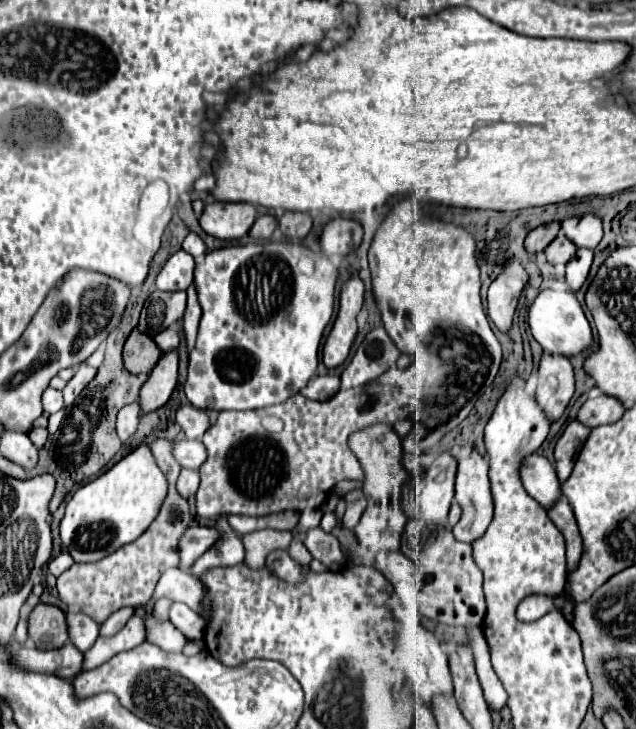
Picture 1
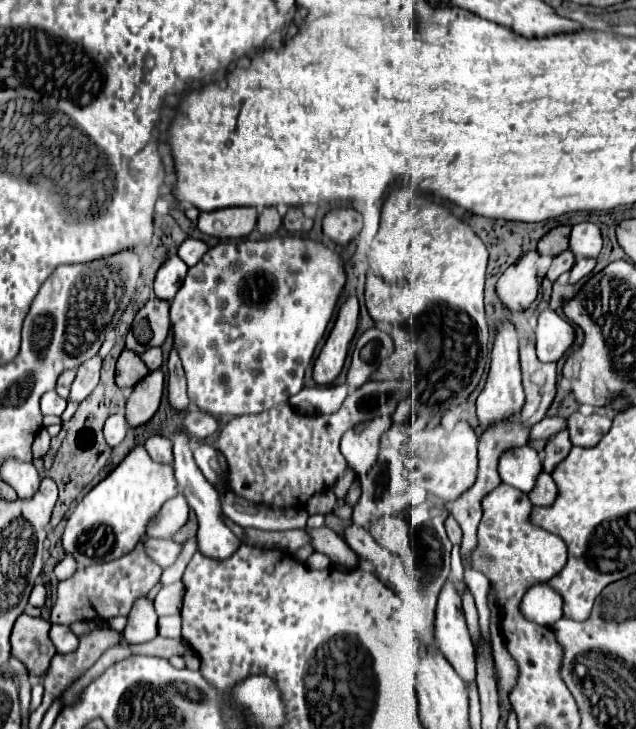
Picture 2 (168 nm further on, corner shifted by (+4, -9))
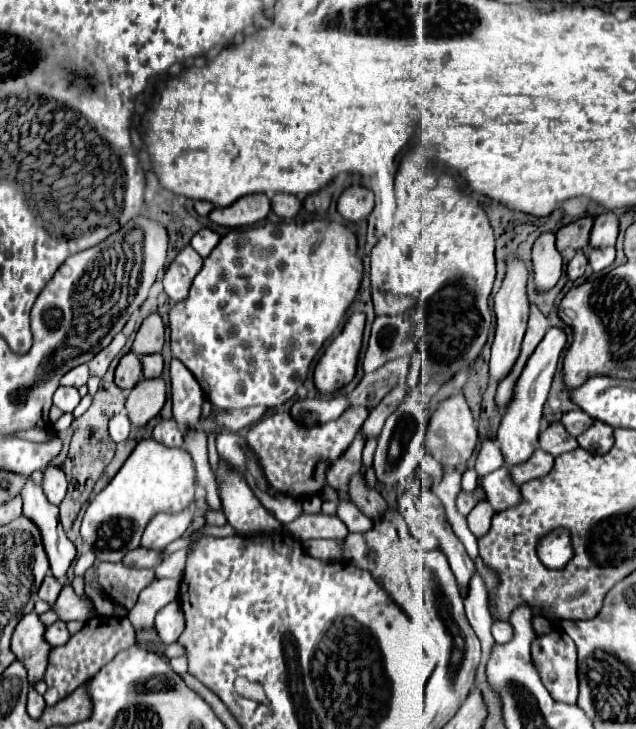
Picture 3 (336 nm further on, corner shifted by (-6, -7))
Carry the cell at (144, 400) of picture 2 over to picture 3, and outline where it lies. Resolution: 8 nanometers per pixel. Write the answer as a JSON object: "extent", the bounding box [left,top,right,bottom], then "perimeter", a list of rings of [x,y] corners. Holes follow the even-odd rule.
{"extent":[126,378,166,426],"perimeter":[[[162,378],[140,380],[126,400],[126,410],[132,426],[144,426],[152,420],[166,402],[166,384]]]}

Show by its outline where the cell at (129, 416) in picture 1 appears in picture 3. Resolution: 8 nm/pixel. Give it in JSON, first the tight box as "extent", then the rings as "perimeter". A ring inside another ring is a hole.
{"extent":[110,412,130,442],"perimeter":[[[124,412],[116,414],[112,420],[110,420],[110,436],[114,442],[124,442],[128,440],[130,436],[130,420]]]}

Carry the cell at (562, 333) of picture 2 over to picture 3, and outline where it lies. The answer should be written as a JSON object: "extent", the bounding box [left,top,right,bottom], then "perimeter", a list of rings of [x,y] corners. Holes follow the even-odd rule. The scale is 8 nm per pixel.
{"extent":[498,326,568,468],"perimeter":[[[564,326],[548,328],[544,340],[538,344],[534,354],[530,356],[530,360],[528,360],[528,364],[524,368],[524,374],[518,380],[516,396],[510,402],[510,406],[506,408],[506,414],[502,416],[502,422],[500,422],[500,428],[498,428],[498,442],[500,442],[500,450],[502,450],[502,456],[504,456],[504,462],[506,462],[508,468],[524,464],[536,452],[536,442],[540,438],[542,406],[546,402],[550,384],[552,384],[552,376],[556,372],[558,358],[564,352],[566,344],[568,344],[568,336],[566,336]]]}

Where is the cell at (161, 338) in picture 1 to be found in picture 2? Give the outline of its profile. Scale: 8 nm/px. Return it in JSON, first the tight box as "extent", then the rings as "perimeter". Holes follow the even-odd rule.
{"extent":[142,348,162,370],"perimeter":[[[150,348],[148,352],[142,354],[142,360],[144,364],[148,366],[148,370],[158,370],[162,366],[162,350],[160,348]]]}

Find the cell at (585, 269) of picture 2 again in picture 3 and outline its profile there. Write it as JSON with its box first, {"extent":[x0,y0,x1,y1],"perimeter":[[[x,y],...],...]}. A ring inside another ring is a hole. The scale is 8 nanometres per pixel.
{"extent":[588,246,616,272],"perimeter":[[[612,246],[610,248],[594,248],[588,256],[588,262],[590,262],[594,272],[600,272],[614,262],[614,256],[616,256],[616,252],[614,252]]]}

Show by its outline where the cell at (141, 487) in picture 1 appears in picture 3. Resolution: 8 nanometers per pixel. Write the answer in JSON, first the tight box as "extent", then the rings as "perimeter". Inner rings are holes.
{"extent":[80,438,194,562],"perimeter":[[[152,438],[138,442],[112,482],[90,500],[82,518],[80,534],[84,544],[98,560],[122,562],[122,558],[140,546],[148,520],[160,510],[184,510],[194,500],[194,462],[186,450],[160,446]]]}

